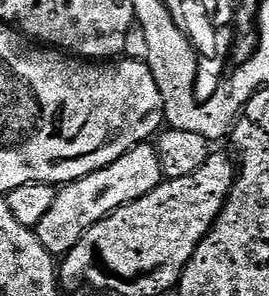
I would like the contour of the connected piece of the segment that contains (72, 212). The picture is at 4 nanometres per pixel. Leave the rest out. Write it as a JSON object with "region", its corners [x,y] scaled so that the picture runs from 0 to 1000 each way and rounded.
{"region":[[[524,486],[480,510],[454,510],[439,541],[420,544],[383,571],[353,584],[323,588],[279,615],[230,625],[212,645],[197,689],[186,696],[175,723],[152,736],[130,767],[130,787],[152,824],[193,861],[223,861],[260,845],[264,828],[290,814],[290,801],[312,787],[346,753],[368,750],[398,733],[424,709],[439,709],[472,682],[539,659],[561,642],[569,605],[561,605],[561,574],[569,588],[569,557],[576,547],[572,497],[565,490]]]}

